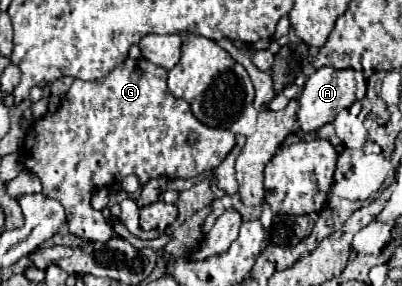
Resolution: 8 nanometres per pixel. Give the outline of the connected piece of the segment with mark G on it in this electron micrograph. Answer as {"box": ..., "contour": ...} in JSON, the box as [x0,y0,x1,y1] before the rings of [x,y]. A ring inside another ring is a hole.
{"box":[22,59,236,243],"contour":[[[126,59],[114,71],[110,71],[102,79],[82,81],[76,79],[68,93],[62,97],[62,103],[56,113],[44,115],[34,121],[34,125],[26,133],[24,149],[22,149],[22,165],[36,173],[42,181],[44,195],[58,199],[68,217],[68,229],[72,235],[80,239],[90,239],[98,243],[106,243],[116,237],[114,229],[107,223],[101,211],[91,205],[94,189],[120,183],[126,175],[138,175],[140,183],[146,183],[156,177],[174,177],[188,179],[196,177],[202,171],[216,169],[226,155],[236,145],[236,137],[228,129],[210,129],[202,125],[190,111],[190,105],[184,99],[174,97],[166,87],[166,69],[150,63],[148,59]]]}

